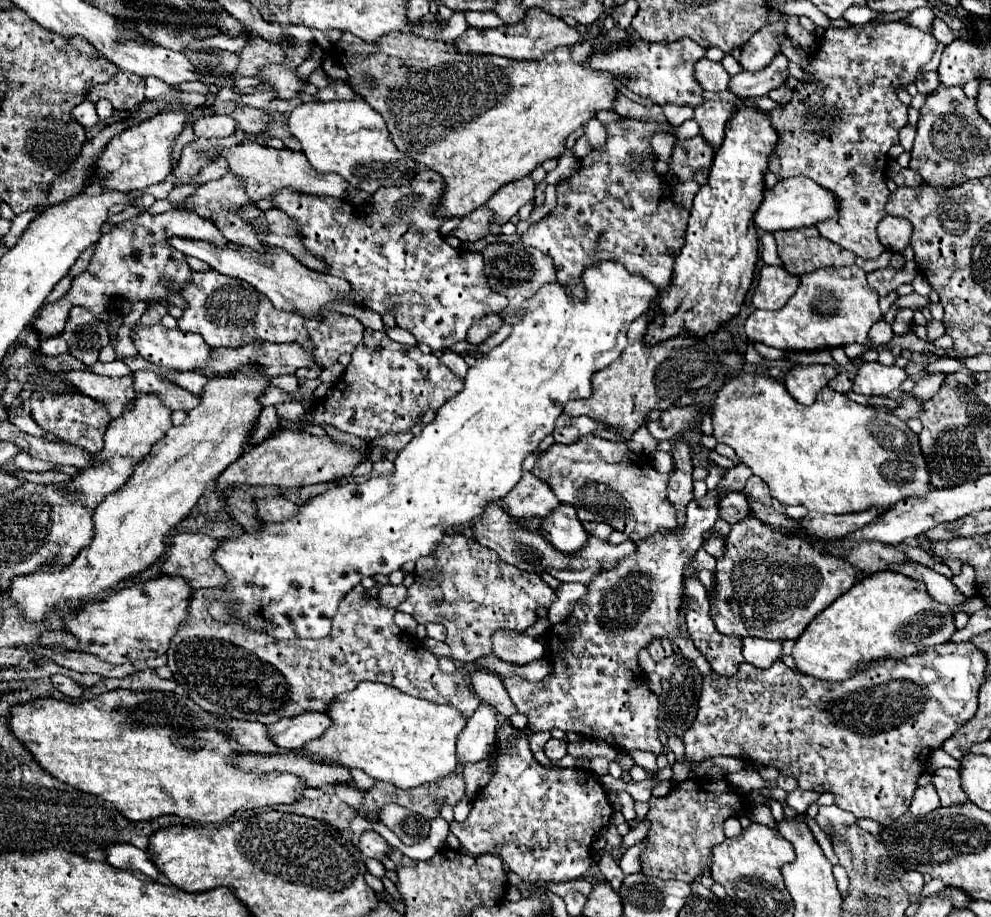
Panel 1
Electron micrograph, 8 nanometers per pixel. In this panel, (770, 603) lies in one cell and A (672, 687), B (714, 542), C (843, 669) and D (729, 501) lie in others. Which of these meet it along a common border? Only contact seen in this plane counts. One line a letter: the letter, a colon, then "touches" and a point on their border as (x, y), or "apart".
A: apart
B: touches (724, 550)
C: touches (825, 608)
D: touches (742, 519)

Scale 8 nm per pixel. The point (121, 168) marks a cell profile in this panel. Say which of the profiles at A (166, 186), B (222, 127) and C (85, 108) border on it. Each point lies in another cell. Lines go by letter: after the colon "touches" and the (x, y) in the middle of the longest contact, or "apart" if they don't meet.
A: touches (156, 182)
B: touches (206, 116)
C: apart

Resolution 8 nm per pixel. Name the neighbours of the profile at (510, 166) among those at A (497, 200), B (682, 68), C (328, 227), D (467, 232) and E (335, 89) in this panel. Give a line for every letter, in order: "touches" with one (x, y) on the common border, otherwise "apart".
A: touches (505, 185)
B: touches (607, 71)
C: touches (443, 191)
D: touches (473, 210)
E: touches (352, 88)

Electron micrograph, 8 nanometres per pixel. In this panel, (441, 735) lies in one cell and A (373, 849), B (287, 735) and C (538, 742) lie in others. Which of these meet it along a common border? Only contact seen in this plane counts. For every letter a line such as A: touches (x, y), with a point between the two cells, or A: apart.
A: apart
B: touches (325, 732)
C: apart

